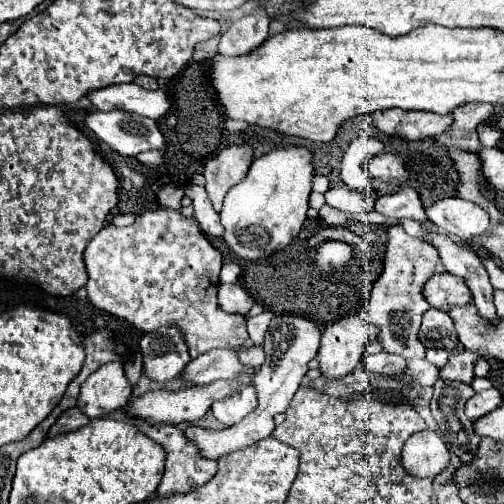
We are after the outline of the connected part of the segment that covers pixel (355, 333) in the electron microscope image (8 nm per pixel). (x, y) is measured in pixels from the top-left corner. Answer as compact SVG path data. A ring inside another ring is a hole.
M365 312L341 318L325 326L317 352L321 376L339 380L351 374L353 368L361 362L367 340L375 336L377 330L367 322Z

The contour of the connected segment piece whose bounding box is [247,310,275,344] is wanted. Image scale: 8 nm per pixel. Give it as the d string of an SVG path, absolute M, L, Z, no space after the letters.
M265 310L263 314L259 316L253 316L253 318L247 318L247 330L249 330L249 338L253 340L253 344L263 344L263 334L271 322L275 314Z

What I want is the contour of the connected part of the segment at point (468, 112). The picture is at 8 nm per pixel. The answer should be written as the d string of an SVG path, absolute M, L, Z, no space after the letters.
M481 102L463 104L461 108L457 108L453 112L455 120L453 120L451 128L445 134L441 134L439 138L435 138L435 140L439 144L443 144L445 148L461 146L461 150L479 152L481 150L481 142L479 142L477 126L479 126L479 122L487 120L493 114L493 110L495 108L491 104L481 104Z

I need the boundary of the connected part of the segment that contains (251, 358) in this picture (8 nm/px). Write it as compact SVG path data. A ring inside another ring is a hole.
M249 346L249 348L241 348L237 350L239 354L239 360L247 366L255 366L259 368L263 362L265 362L265 352L263 352L263 346Z

